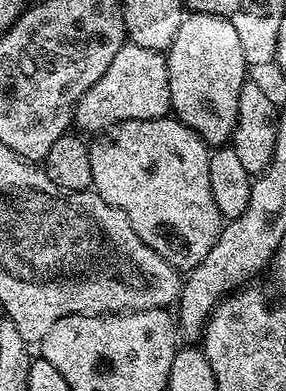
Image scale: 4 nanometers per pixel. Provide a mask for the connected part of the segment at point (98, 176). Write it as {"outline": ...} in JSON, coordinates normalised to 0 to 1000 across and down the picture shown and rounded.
{"outline":[[[577,294],[545,307],[441,307],[399,317],[374,335],[343,340],[311,376],[325,486],[381,517],[381,527],[409,527],[444,550],[465,588],[479,588],[479,609],[493,609],[521,639],[549,639],[591,680],[664,691],[696,678],[717,650],[745,639],[787,570],[759,537],[759,517],[745,517],[745,486],[731,486],[731,371],[685,338],[661,332],[661,322]]]}

